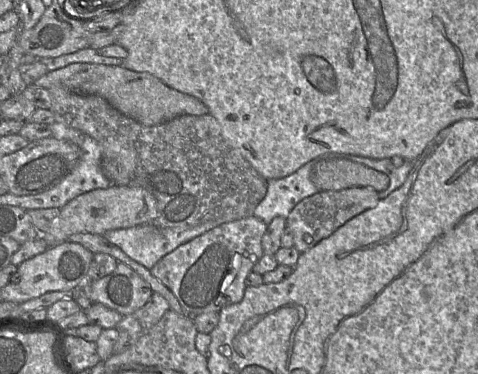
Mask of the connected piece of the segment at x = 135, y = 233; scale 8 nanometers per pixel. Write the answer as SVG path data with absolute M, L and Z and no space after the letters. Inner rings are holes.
M207 221L190 228L158 228L153 223L130 228L109 230L103 237L119 247L128 257L151 270L165 255L193 238L216 227L217 221Z

